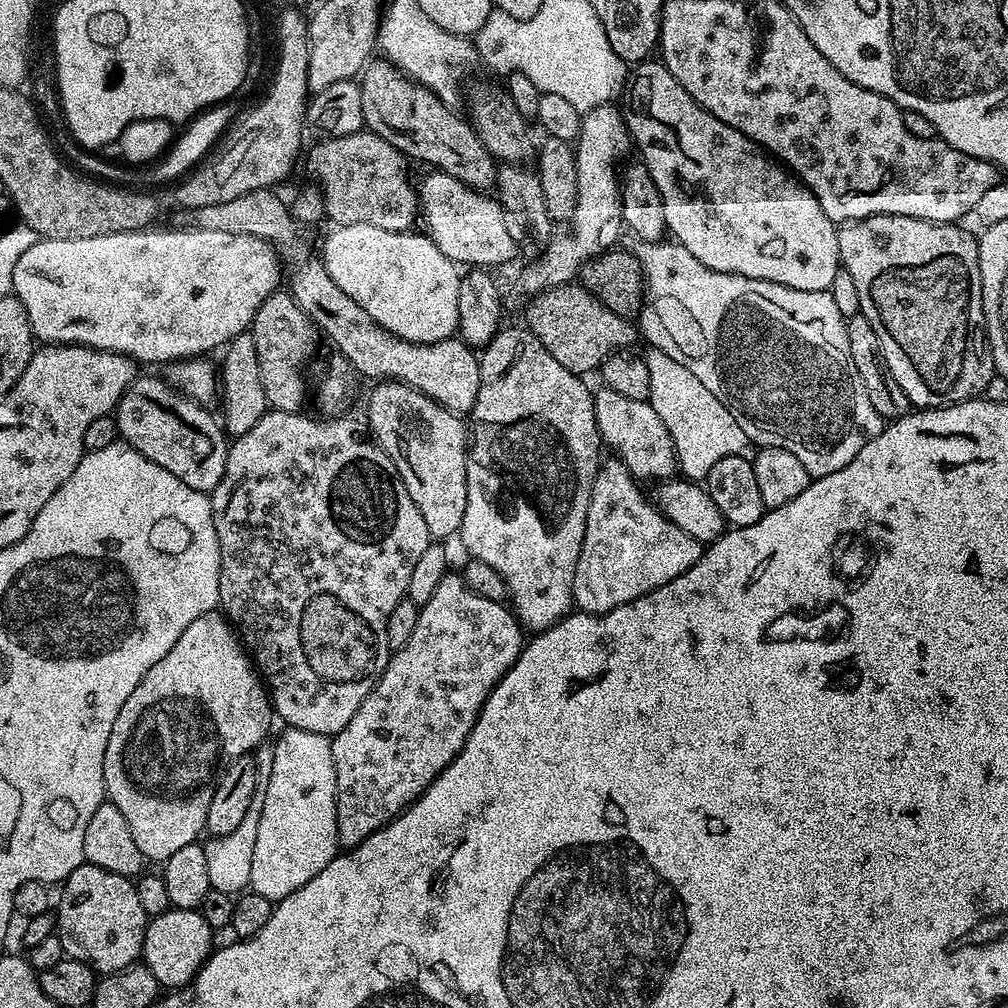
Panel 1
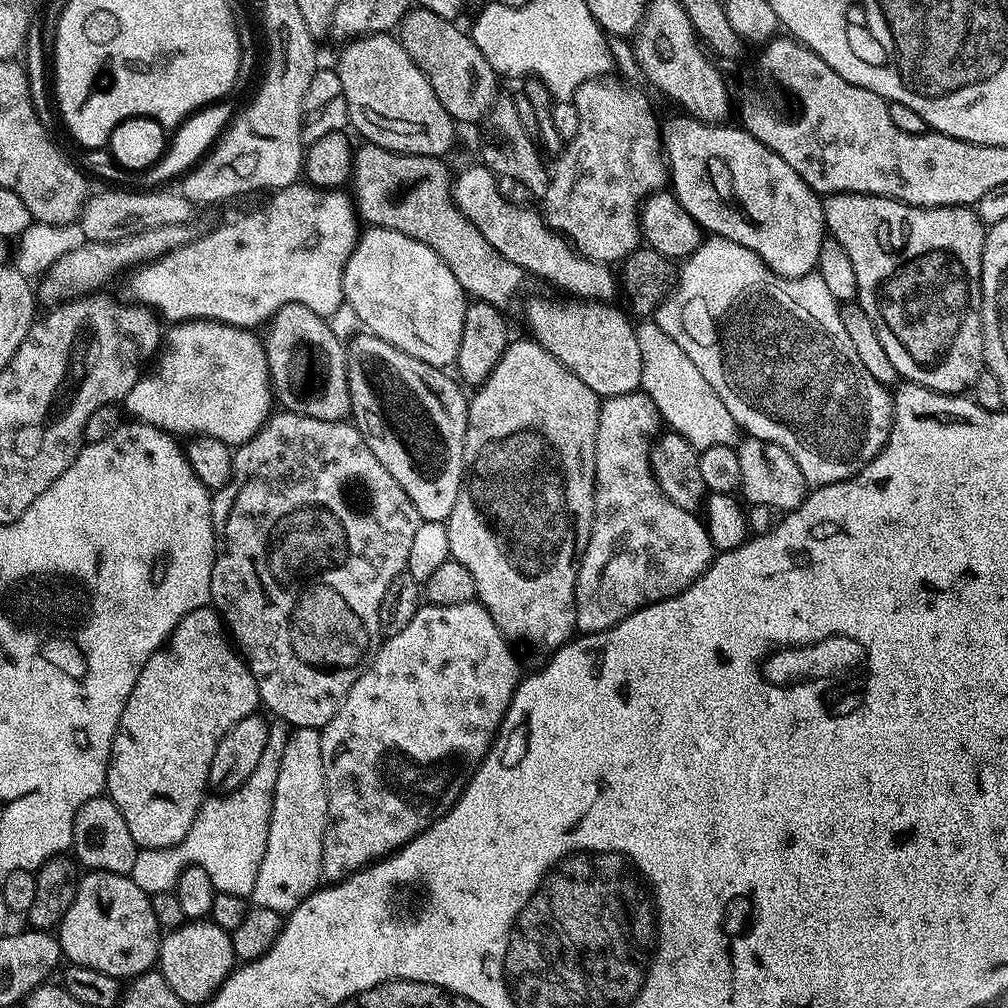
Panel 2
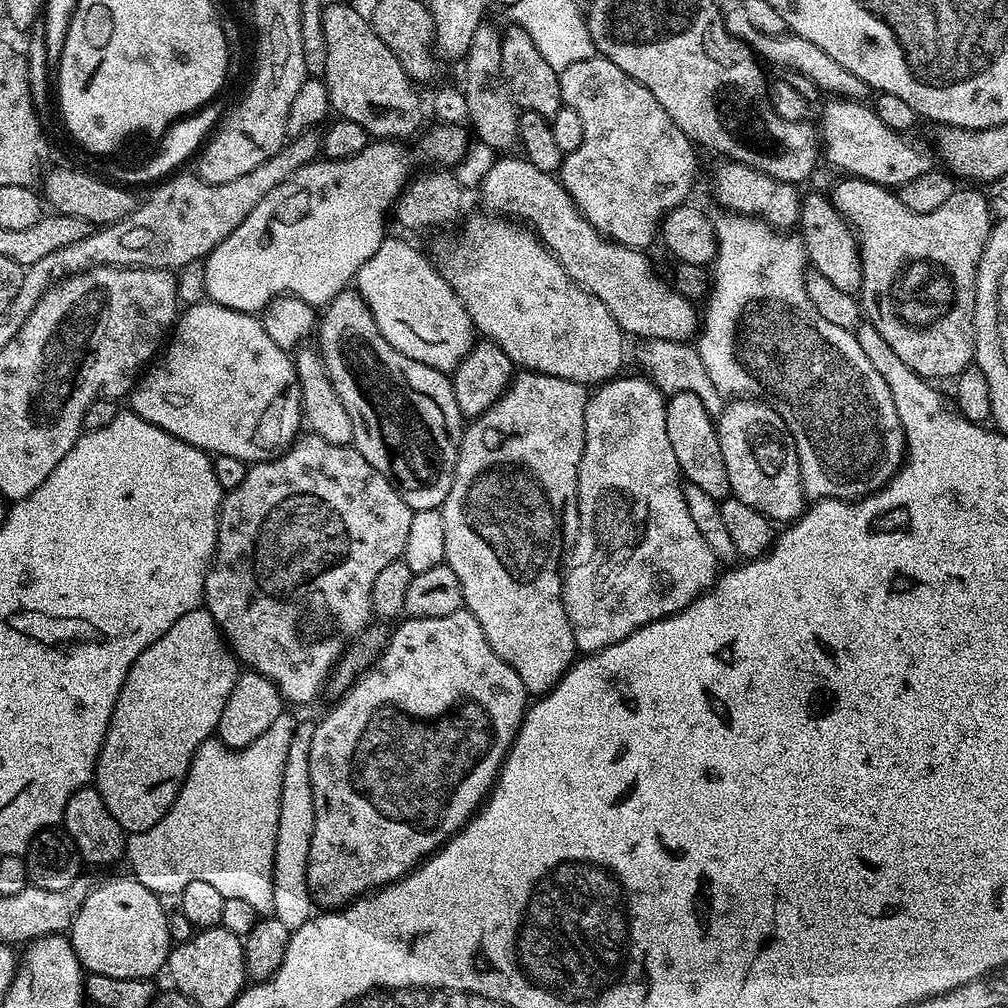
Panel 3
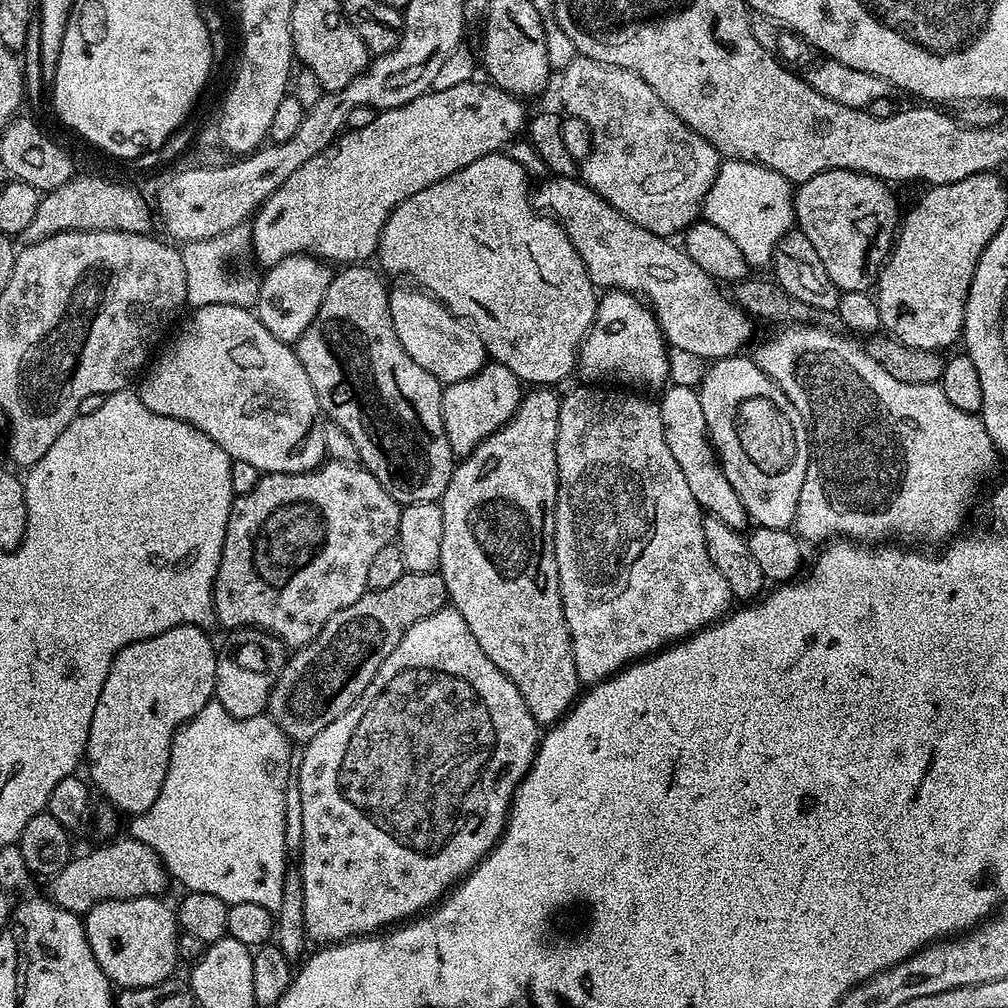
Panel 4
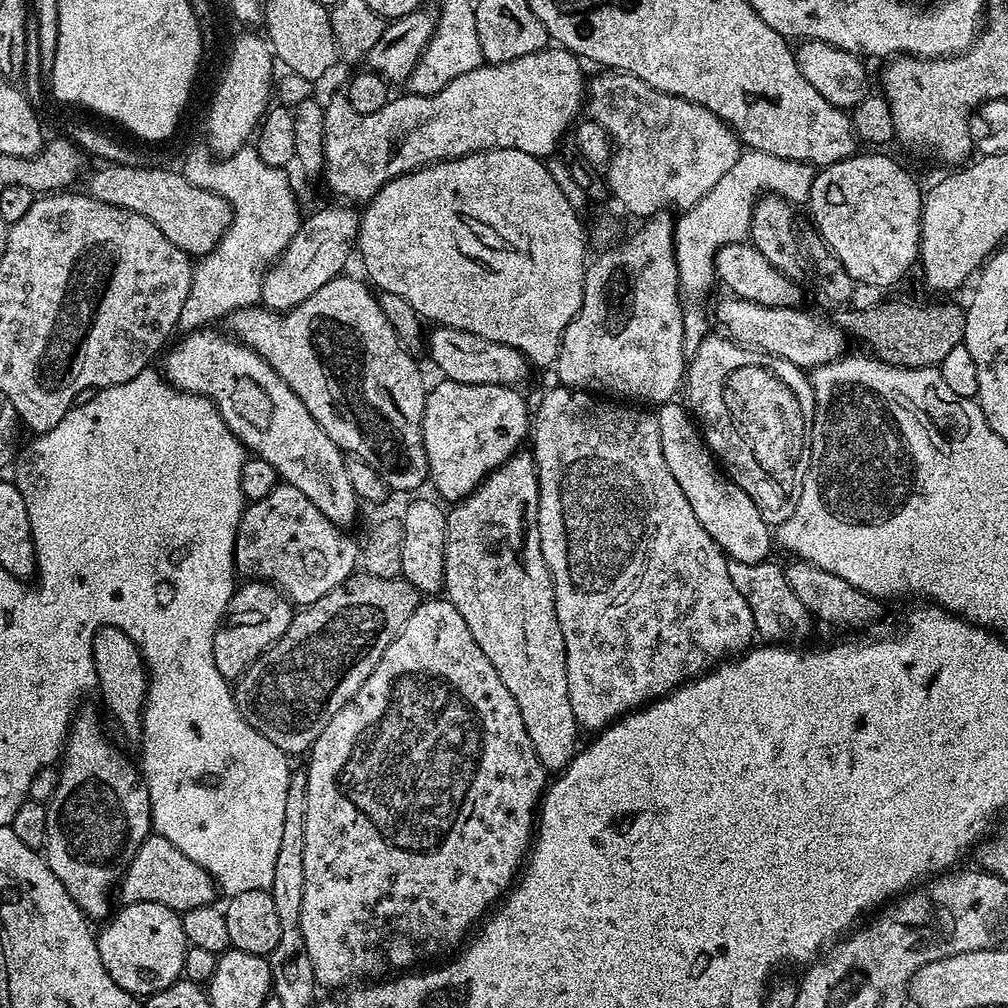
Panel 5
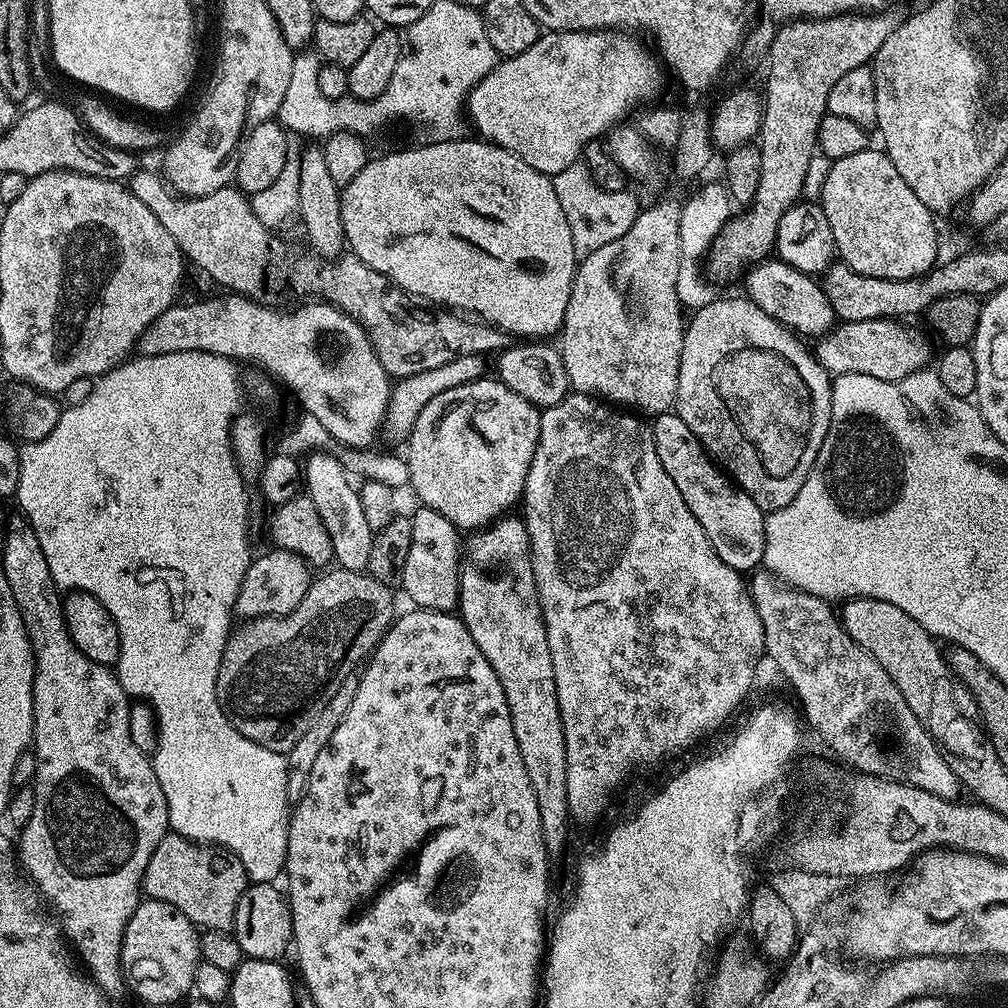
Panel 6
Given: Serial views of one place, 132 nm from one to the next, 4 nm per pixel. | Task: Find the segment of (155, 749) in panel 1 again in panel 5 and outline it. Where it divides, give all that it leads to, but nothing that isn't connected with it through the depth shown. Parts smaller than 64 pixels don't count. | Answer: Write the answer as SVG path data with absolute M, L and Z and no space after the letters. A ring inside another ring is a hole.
M107 624L105 628L100 628L92 639L92 649L94 650L94 662L96 663L96 683L98 693L104 699L106 707L112 711L112 716L116 719L116 724L128 736L134 738L141 735L141 712L144 711L145 696L148 690L149 676L144 666L144 658L140 654L140 649L136 643L120 628L115 628Z

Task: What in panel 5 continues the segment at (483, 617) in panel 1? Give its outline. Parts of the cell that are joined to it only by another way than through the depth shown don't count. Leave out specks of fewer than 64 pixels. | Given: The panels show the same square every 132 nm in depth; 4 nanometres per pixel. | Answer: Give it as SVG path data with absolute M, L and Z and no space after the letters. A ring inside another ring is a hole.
M428 598L410 614L410 622L402 626L394 642L386 646L386 654L382 654L378 666L374 666L374 674L370 674L370 678L362 682L358 694L330 718L330 726L318 734L306 759L306 846L302 853L306 886L302 893L302 938L306 938L306 954L310 954L317 985L321 989L340 990L365 978L387 977L395 973L392 972L395 968L411 969L419 965L416 964L419 960L439 961L444 958L439 956L455 953L487 917L493 905L504 899L517 879L534 839L534 825L546 791L546 773L542 762L538 762L538 754L534 754L530 734L526 734L518 702L514 702L510 690L506 690L498 670L490 666L490 658L486 658L478 642L474 642L466 618L458 614L451 602L446 598Z

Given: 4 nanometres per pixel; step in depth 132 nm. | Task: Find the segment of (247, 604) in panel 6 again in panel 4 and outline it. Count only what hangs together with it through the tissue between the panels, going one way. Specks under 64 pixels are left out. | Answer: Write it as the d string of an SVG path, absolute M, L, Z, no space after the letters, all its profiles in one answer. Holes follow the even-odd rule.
M247 626L233 631L231 636L232 645L216 657L215 703L239 720L265 715L276 677L284 669L286 645L269 632Z

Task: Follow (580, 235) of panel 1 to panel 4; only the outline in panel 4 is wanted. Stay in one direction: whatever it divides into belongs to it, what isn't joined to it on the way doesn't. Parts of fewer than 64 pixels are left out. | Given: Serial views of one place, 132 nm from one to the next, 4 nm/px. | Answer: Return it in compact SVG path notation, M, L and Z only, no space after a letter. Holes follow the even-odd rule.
M577 54L574 59L566 65L559 73L560 76L560 104L569 116L577 116L582 118L582 122L586 122L586 126L592 135L592 149L587 158L582 162L582 179L585 184L590 186L590 190L594 190L606 202L610 202L610 206L614 206L614 210L618 210L626 218L630 218L630 222L634 222L638 226L642 226L646 230L650 230L654 234L665 238L672 238L683 233L684 229L690 227L691 224L697 223L698 217L701 215L704 207L704 199L710 190L710 186L714 182L714 178L718 174L722 163L722 157L717 152L714 145L706 142L706 138L702 138L694 130L690 130L686 126L686 122L682 122L682 118L678 118L678 114L674 114L671 110L660 101L658 94L654 94L654 90L650 90L650 86L646 86L646 82L638 74L634 74L630 70L626 70L622 66L614 66L606 62L598 62L594 58L586 58Z

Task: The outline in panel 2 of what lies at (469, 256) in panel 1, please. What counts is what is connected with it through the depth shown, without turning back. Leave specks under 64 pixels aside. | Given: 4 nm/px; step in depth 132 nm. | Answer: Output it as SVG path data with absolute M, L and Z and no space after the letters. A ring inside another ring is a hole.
M477 166L468 168L455 177L452 185L452 201L460 213L472 222L476 229L510 262L523 268L525 273L541 276L558 288L565 288L571 297L584 302L612 302L618 296L618 280L613 269L599 260L581 256L560 233L548 227L547 220L532 208L519 208L504 200L501 185L490 169Z

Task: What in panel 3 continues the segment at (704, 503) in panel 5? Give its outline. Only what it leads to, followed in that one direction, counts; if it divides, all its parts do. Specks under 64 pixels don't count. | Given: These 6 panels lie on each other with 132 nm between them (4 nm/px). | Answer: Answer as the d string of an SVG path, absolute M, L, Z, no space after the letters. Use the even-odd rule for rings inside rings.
M674 392L666 400L666 435L670 438L670 447L674 450L674 458L678 458L678 466L683 479L689 484L706 490L710 498L716 501L729 499L732 487L730 477L726 475L726 461L722 458L722 446L718 446L718 434L714 423L713 413L702 406L702 400L693 392Z

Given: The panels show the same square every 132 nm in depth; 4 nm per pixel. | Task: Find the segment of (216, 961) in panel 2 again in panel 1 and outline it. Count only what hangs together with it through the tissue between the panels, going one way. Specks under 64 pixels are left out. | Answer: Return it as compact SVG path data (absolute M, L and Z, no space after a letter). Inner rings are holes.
M174 908L149 919L144 931L144 951L142 963L154 974L161 989L175 990L184 988L200 972L200 967L207 962L214 951L212 944L214 930L194 908Z

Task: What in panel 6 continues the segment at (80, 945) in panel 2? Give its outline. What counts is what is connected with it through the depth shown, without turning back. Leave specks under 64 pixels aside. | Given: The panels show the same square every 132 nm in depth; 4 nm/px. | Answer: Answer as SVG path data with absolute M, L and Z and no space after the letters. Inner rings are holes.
M141 899L120 943L120 970L127 991L148 1004L176 1004L193 991L194 970L200 959L201 933L195 924L170 902Z

